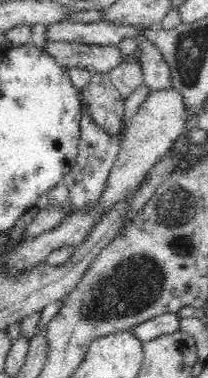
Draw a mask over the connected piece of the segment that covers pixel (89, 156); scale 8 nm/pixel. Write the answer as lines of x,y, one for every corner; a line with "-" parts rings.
83,110
80,122
80,140
76,164
64,176
63,181
69,188
69,197
72,204
78,210
94,210
104,194
107,185
108,175
118,156
120,147
124,140
124,134
118,137
110,137
104,129
100,129
90,115

